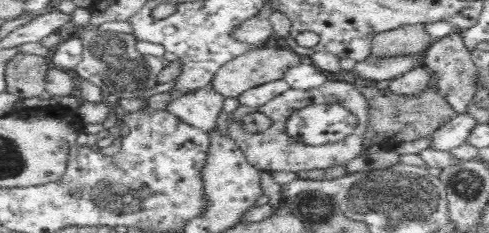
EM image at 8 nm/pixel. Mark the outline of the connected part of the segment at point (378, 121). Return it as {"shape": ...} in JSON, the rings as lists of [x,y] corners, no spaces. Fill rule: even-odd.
{"shape":[[[430,87],[417,96],[397,95],[388,88],[379,90],[377,95],[368,101],[367,110],[369,113],[364,134],[365,149],[377,145],[385,150],[394,150],[405,141],[430,139],[433,133],[458,115],[438,89],[433,91]],[[433,103],[435,103],[435,109],[433,109]]]}

